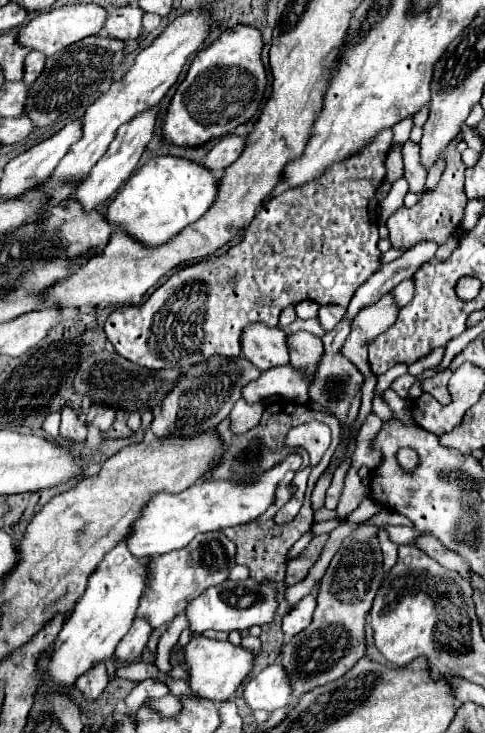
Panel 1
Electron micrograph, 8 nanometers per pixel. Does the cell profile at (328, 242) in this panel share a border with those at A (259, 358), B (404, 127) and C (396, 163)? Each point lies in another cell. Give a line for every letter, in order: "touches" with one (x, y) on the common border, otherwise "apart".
A: touches (247, 326)
B: touches (393, 136)
C: touches (385, 162)

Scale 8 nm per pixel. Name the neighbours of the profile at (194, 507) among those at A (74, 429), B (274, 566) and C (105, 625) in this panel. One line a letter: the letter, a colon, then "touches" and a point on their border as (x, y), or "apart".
A: apart
B: touches (248, 522)
C: touches (135, 555)

